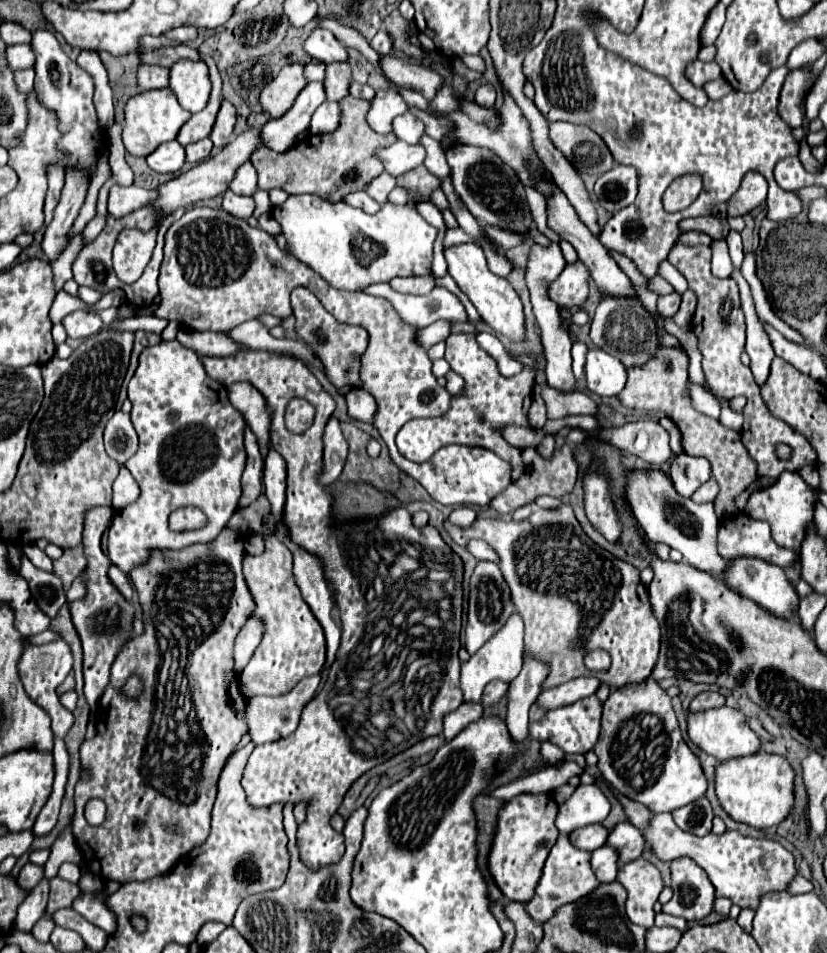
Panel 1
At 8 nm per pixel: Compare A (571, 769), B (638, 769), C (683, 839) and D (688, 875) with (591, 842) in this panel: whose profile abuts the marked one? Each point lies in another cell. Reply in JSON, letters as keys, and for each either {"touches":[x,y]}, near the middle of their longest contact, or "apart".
{"A":"apart","B":"apart","C":"apart","D":"apart"}

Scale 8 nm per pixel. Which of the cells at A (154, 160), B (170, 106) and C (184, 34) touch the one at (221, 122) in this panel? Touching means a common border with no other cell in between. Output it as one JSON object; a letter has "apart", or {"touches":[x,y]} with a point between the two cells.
{"A":"apart","B":"apart","C":"apart"}

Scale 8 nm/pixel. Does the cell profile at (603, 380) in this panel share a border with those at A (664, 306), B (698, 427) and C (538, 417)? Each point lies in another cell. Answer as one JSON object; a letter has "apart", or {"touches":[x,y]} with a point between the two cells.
{"A":"apart","B":{"touches":[625,383]},"C":"apart"}

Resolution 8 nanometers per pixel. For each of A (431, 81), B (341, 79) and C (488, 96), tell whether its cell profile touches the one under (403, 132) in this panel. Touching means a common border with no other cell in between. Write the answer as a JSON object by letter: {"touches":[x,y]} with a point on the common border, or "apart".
{"A":"apart","B":"apart","C":"apart"}

